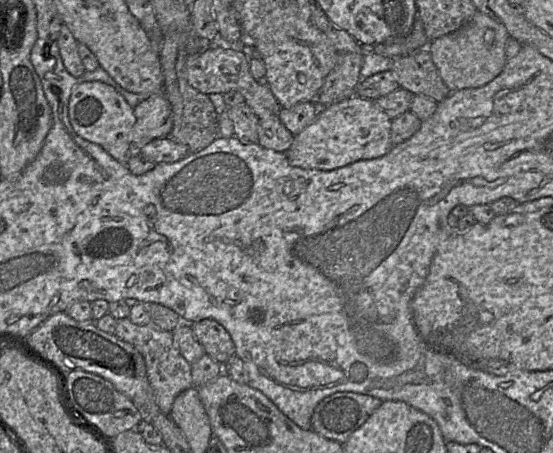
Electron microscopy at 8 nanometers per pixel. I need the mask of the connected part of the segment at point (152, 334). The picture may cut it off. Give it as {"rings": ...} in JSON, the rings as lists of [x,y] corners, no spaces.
{"rings":[[[127,317],[116,320],[114,335],[134,346],[143,356],[148,382],[153,391],[155,402],[162,413],[169,415],[175,398],[182,391],[193,386],[191,364],[177,349],[172,332],[160,330],[151,323],[136,325]]]}

